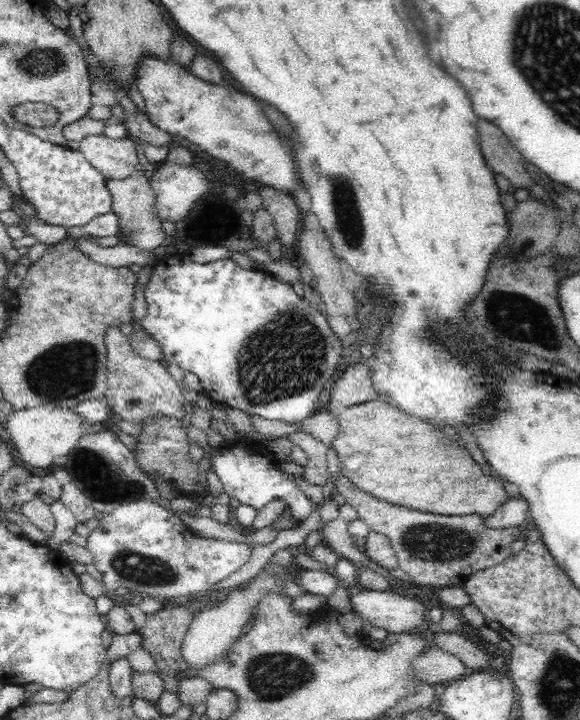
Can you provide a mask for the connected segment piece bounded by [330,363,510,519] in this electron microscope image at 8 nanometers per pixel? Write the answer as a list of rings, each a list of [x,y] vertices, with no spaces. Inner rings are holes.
[[[366,364],[348,366],[344,380],[340,380],[340,384],[334,386],[330,408],[334,410],[334,414],[338,414],[336,410],[346,408],[344,412],[338,414],[340,434],[334,438],[331,446],[339,458],[343,476],[349,478],[356,489],[392,505],[416,508],[420,512],[449,517],[479,514],[485,519],[510,499],[503,484],[504,479],[498,476],[494,478],[484,476],[480,466],[462,448],[452,446],[452,442],[444,442],[444,436],[432,430],[432,426],[420,422],[418,418],[408,418],[406,414],[400,414],[400,410],[396,410],[394,406],[388,406],[388,402],[378,400],[370,386]]]

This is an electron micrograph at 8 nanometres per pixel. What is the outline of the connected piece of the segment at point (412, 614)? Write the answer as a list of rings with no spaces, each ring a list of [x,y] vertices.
[[[354,591],[349,598],[349,610],[388,633],[404,634],[416,630],[427,619],[424,603],[390,591]]]

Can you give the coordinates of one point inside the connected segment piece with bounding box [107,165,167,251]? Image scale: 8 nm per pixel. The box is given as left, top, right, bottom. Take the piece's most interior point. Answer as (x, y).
(132, 197)

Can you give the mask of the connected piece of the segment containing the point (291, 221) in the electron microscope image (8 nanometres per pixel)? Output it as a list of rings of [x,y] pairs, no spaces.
[[[264,186],[259,191],[262,206],[272,216],[277,238],[284,246],[292,246],[297,240],[299,209],[292,194]]]

